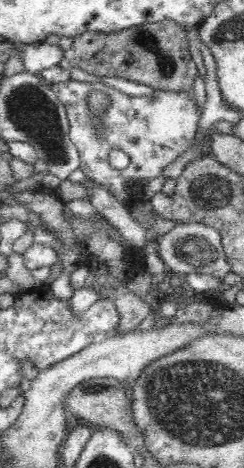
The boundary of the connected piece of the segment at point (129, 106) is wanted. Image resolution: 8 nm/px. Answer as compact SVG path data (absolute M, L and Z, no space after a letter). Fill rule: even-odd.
M71 78L67 81L52 83L50 87L66 109L69 121L69 138L76 145L79 152L79 168L87 178L93 179L97 184L106 187L114 195L115 200L127 208L136 202L143 202L144 188L148 182L158 178L164 172L166 166L170 166L172 162L178 160L184 152L195 145L194 135L196 134L196 126L198 126L201 113L196 109L194 97L188 95L188 93L157 91L153 99L146 96L136 97L122 93L115 87L105 83L92 86L92 84L88 84L88 81L78 81ZM90 90L101 90L112 99L103 118L105 133L101 139L94 135L94 127L88 121L88 101L86 101L86 98L88 98ZM111 150L124 150L130 157L130 163L121 170L112 167L108 161Z

